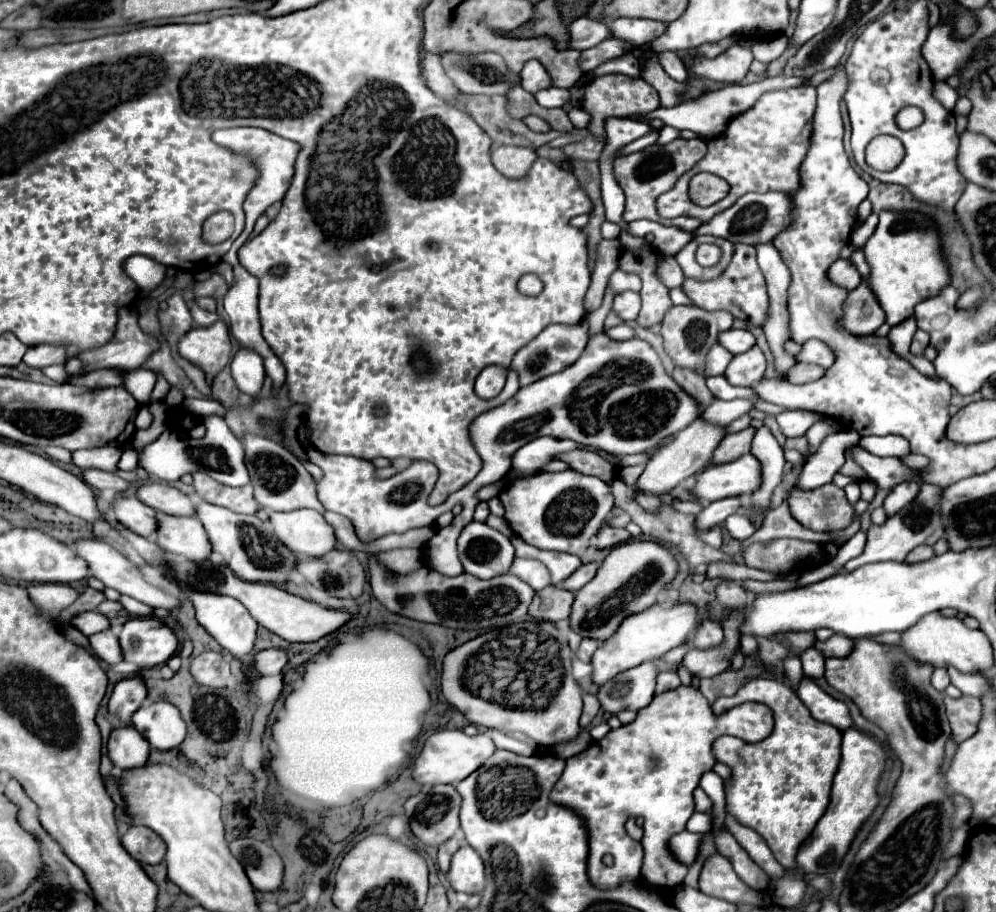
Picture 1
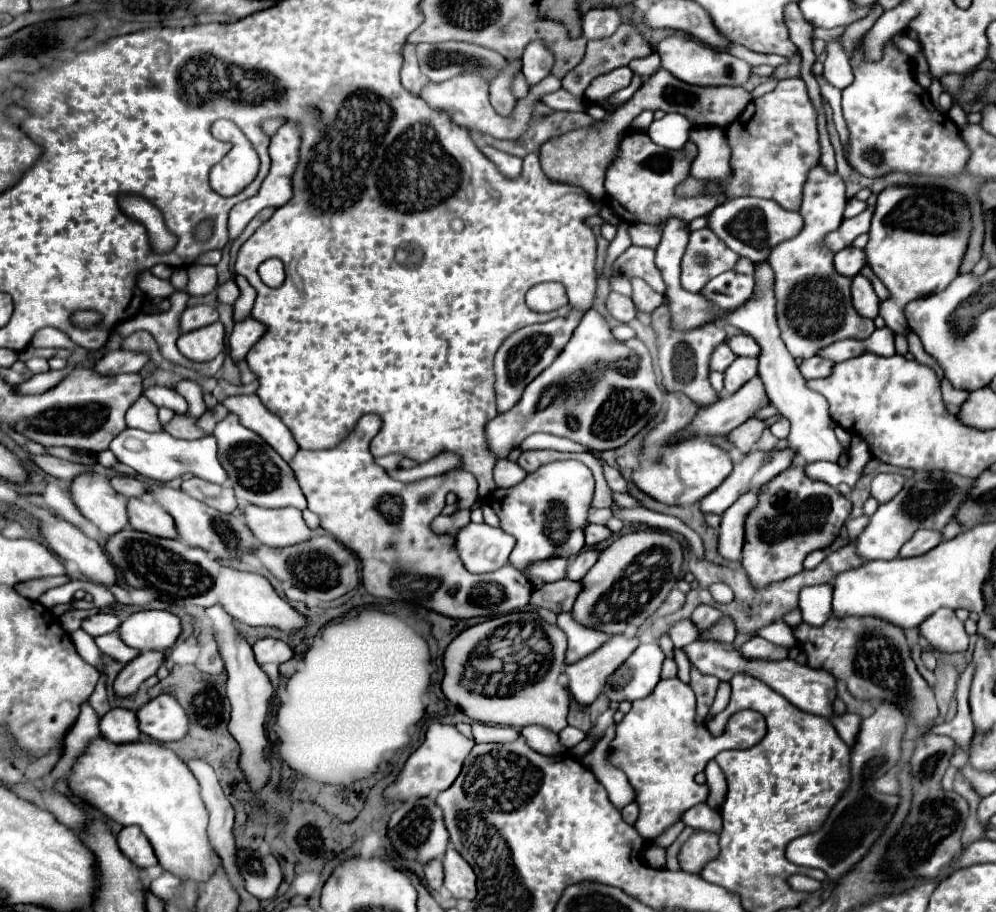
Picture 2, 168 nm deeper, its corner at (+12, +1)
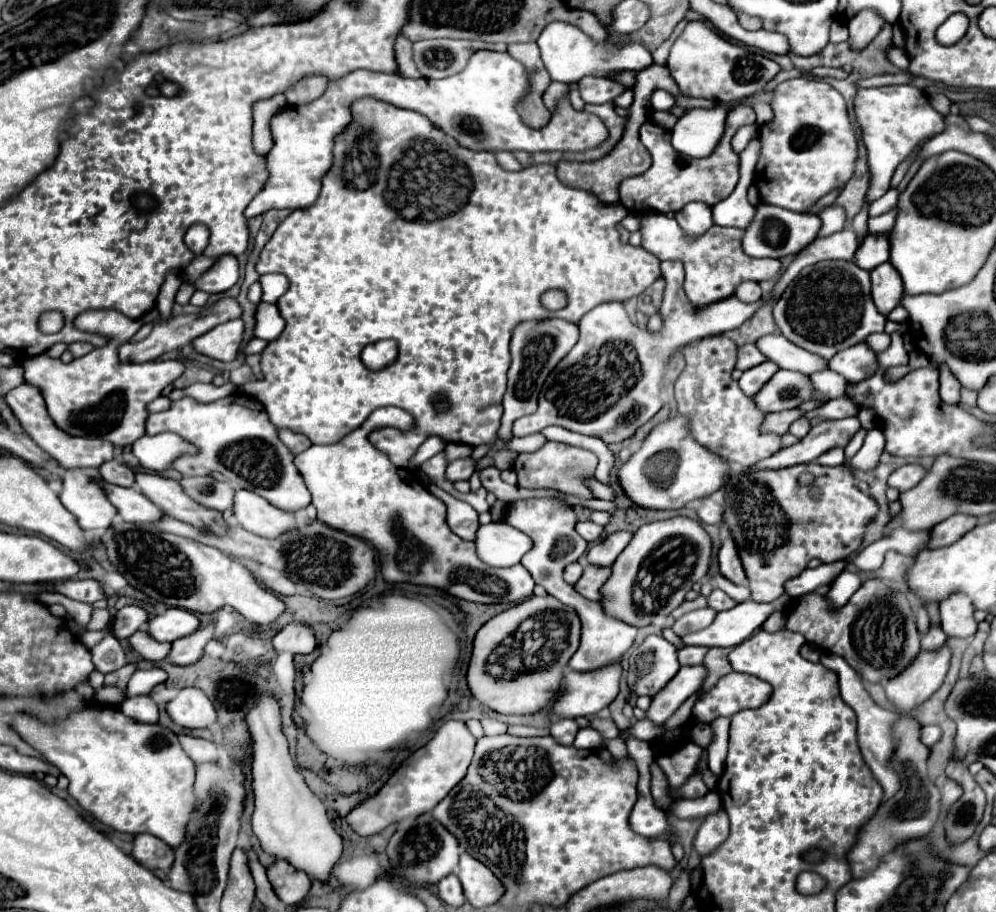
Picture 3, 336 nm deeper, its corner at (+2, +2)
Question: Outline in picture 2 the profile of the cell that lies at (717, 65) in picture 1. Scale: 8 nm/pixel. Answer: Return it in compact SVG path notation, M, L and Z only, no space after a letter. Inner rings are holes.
M686 35L664 37L658 43L658 55L660 55L660 59L664 57L664 69L668 69L676 79L680 79L680 81L684 81L688 85L700 85L700 87L720 87L720 85L742 87L752 75L752 71L750 71L752 67L746 61L736 59L728 51L710 49L702 41L696 41L694 37L686 37ZM698 79L714 79L714 81L698 81Z

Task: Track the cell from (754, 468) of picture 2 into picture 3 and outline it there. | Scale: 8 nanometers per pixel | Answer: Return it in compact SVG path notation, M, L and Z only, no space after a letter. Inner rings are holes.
M856 416L852 418L842 418L842 420L828 420L820 422L810 428L810 432L796 444L780 448L776 454L756 462L750 466L752 470L780 470L796 464L806 464L814 462L820 454L834 446L846 446L850 436L860 430L860 422Z

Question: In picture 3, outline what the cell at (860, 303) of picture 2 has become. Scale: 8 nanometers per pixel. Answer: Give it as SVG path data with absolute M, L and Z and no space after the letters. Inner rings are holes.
M884 262L870 272L870 280L872 280L872 300L878 312L888 316L892 308L900 304L900 298L904 294L900 276L890 262Z

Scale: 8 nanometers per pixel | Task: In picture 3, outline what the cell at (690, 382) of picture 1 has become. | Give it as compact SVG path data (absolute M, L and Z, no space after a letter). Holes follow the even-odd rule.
M678 414L658 424L644 440L642 448L620 468L624 492L642 508L680 510L696 498L706 498L726 482L728 462L702 446L690 432L690 420Z

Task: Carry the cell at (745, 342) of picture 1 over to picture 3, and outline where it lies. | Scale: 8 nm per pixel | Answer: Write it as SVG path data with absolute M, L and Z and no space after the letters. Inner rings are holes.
M780 332L762 336L756 346L764 356L768 356L768 360L776 362L780 368L798 370L802 374L812 374L826 368L826 360L798 348L796 344L790 344L790 340L786 340Z

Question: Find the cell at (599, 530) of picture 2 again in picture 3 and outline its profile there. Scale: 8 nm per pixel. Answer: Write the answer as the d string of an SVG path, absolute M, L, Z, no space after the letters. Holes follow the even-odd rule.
M578 522L576 528L578 528L578 534L588 542L594 542L604 534L604 526L594 524L594 522Z

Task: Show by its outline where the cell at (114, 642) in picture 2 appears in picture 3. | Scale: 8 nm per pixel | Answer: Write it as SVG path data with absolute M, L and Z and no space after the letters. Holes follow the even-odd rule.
M138 630L134 632L130 638L128 638L128 644L130 648L144 660L154 660L154 662L160 662L166 658L166 652L170 650L170 644L162 644L162 642L156 642L156 640L150 640L150 636L146 636L144 630Z

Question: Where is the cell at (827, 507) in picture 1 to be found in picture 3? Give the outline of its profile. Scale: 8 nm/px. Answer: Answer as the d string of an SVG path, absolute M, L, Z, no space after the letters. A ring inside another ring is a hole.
M796 464L782 470L748 470L742 468L740 472L732 474L726 480L726 524L738 544L738 554L744 564L752 600L756 602L772 602L784 594L784 584L790 578L802 574L812 558L820 558L822 562L836 562L846 560L852 552L860 548L866 524L876 516L878 506L876 502L860 492L854 486L854 478L846 472L846 466L820 466L820 464ZM810 472L814 474L814 484L800 486L798 474Z

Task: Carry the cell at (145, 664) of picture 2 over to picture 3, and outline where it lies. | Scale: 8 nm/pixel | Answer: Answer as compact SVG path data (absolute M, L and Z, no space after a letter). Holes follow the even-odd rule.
M212 624L206 628L200 628L192 636L186 636L186 638L172 642L172 648L170 648L166 660L172 664L178 664L178 666L192 664L202 656L206 642L212 638L214 638L214 626Z

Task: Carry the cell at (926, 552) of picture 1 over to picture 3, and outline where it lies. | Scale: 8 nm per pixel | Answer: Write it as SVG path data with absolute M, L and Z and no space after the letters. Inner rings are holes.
M950 516L946 518L944 522L936 524L932 530L930 530L930 540L926 542L926 550L936 550L936 548L942 548L942 546L950 546L954 544L956 540L960 540L968 530L972 530L974 526L978 524L978 518L976 516Z

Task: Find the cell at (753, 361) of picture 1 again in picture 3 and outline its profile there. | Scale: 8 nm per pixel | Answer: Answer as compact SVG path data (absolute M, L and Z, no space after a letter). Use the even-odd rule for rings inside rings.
M766 360L764 364L758 364L758 366L750 368L750 370L746 370L746 372L742 374L742 378L740 378L740 388L742 388L742 392L752 398L752 396L772 378L772 374L774 374L776 370L778 370L778 366L776 366L774 362L770 362L770 360Z

